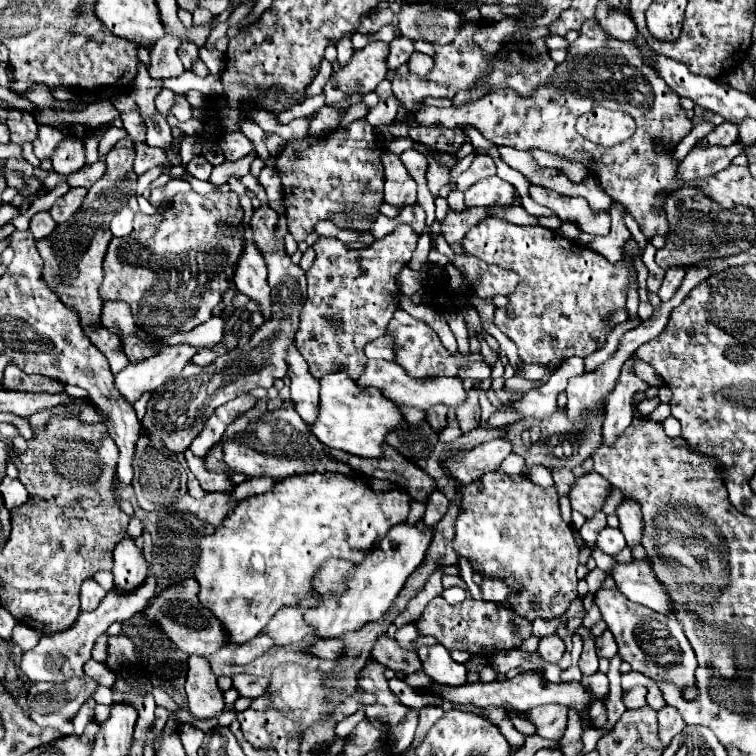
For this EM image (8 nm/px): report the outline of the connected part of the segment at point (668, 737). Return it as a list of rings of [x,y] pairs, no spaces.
[[[664,706],[658,710],[658,736],[664,748],[674,740],[676,734],[680,734],[686,728],[686,722],[682,720],[680,712],[674,706]]]

